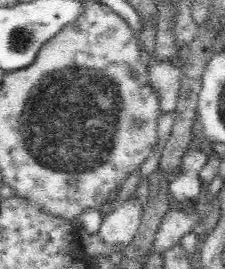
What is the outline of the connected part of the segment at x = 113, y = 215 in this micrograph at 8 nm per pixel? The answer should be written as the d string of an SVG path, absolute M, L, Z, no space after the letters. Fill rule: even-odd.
M133 195L102 217L99 237L108 245L118 245L122 249L128 247L140 226L142 203Z

